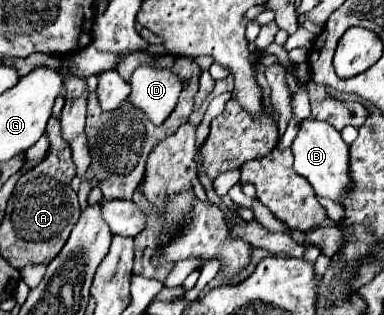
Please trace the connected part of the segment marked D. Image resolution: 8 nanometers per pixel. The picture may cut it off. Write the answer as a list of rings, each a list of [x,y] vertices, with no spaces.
[[[142,65],[132,73],[130,87],[132,103],[142,109],[154,125],[162,125],[178,101],[182,81],[168,69]]]

